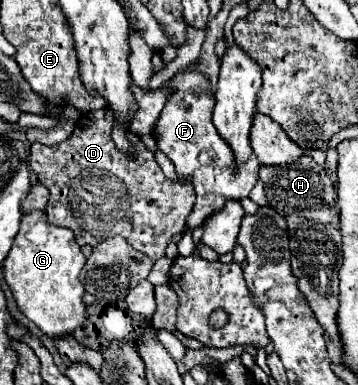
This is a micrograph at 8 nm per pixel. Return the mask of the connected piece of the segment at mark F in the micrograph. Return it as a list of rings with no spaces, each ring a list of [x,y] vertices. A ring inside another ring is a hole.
[[[200,70],[178,72],[178,74],[174,74],[172,80],[166,82],[166,86],[170,86],[174,92],[156,122],[154,138],[156,138],[158,148],[174,162],[176,174],[194,184],[196,204],[192,208],[192,214],[188,216],[188,228],[194,230],[212,212],[222,210],[226,206],[226,202],[242,200],[250,194],[250,190],[254,188],[254,184],[258,180],[260,162],[256,160],[256,156],[252,156],[248,160],[248,164],[244,164],[244,168],[236,170],[232,150],[218,136],[214,124],[212,124],[214,98],[210,94],[208,80]]]

